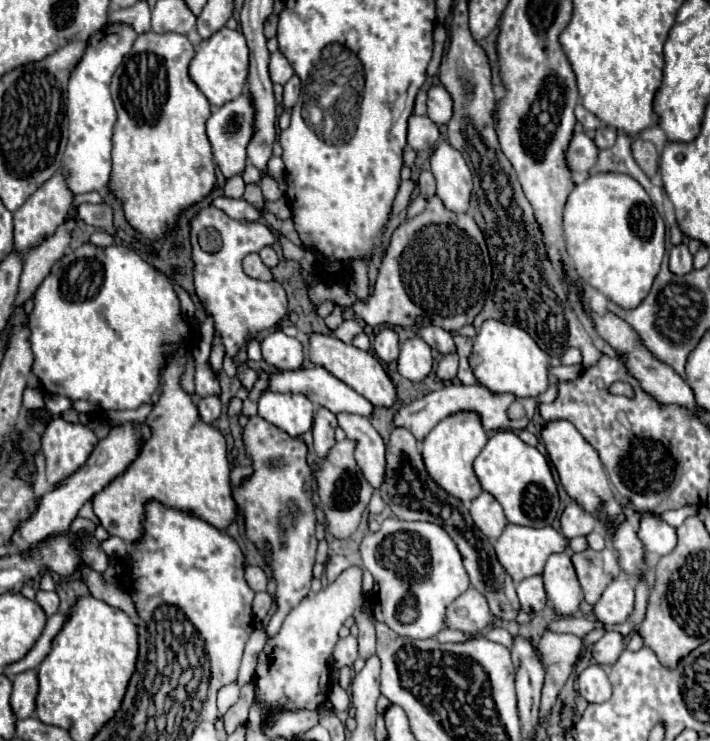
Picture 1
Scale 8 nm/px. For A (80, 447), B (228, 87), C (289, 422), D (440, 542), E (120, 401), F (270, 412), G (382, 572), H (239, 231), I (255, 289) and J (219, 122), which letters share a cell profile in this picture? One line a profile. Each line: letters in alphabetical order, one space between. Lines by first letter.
A
B
C F
D G
E
H I
J

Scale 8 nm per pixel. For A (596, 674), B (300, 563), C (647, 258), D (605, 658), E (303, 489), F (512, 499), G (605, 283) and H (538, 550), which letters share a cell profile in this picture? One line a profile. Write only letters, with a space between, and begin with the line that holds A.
A
B E
C G
D
F
H

